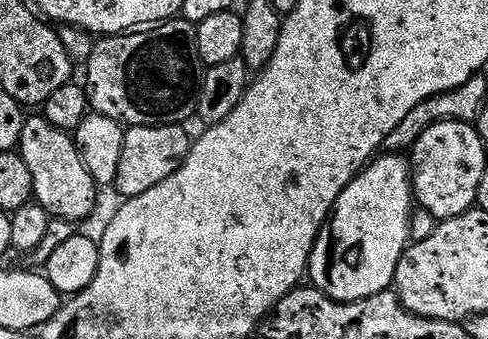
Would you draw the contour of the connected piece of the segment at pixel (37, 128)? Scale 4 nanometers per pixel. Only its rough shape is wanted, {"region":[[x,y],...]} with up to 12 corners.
{"region":[[27,115],[20,155],[55,217],[75,222],[100,188],[69,131]]}

